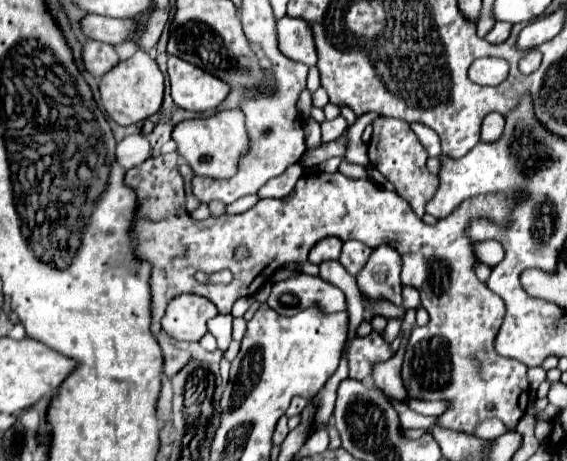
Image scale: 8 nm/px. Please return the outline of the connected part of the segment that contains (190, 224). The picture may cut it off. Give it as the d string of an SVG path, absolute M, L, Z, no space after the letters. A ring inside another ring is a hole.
M178 153L168 155L154 155L146 159L142 165L132 167L126 173L124 185L130 187L136 193L136 211L132 219L132 239L134 239L134 259L148 261L152 265L150 275L150 295L152 295L152 333L160 331L160 319L164 315L166 303L182 293L196 293L202 297L208 297L212 303L216 303L218 311L222 315L228 315L234 301L244 295L254 295L258 287L280 267L286 263L304 263L308 261L310 249L324 237L334 235L342 241L358 240L366 246L374 249L377 246L388 243L394 247L402 257L402 285L416 287L420 291L422 307L428 311L430 321L424 327L412 329L410 343L406 347L406 357L402 365L402 379L404 387L410 397L422 399L422 401L446 401L448 409L438 417L436 425L472 433L476 423L496 417L502 419L510 429L520 421L520 417L526 411L526 397L528 397L528 379L526 371L528 367L524 363L518 363L516 359L500 357L494 349L494 339L498 335L498 329L504 319L504 307L502 299L494 295L482 281L476 277L476 265L478 257L474 255L474 241L466 235L466 229L472 219L490 219L496 225L508 227L510 225L510 211L516 203L522 203L528 199L526 191L516 191L508 199L506 193L490 193L490 195L478 195L462 203L454 213L450 213L446 219L438 219L436 225L426 225L416 213L410 209L406 199L402 199L396 191L388 191L378 187L369 178L351 179L342 173L304 173L292 193L282 199L260 199L258 205L254 205L250 211L242 215L222 215L222 217L208 217L206 221L196 221L188 215L184 197L176 197L176 189L184 189L180 171L178 171ZM238 243L246 243L250 249L250 257L244 261L234 259L234 247ZM228 269L232 271L232 281L228 285L222 283L198 283L196 271L204 271L208 275Z

